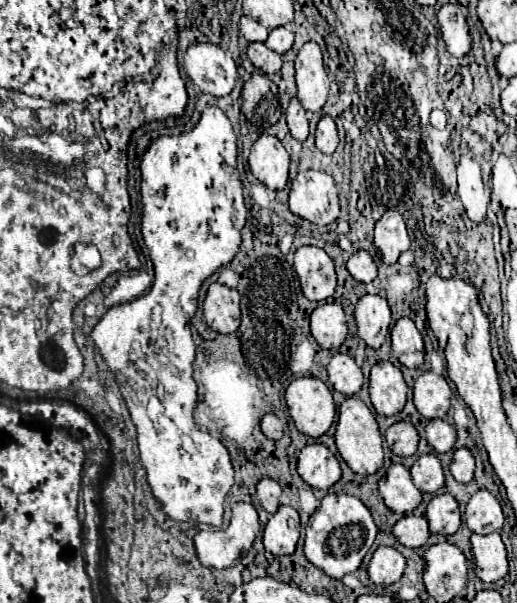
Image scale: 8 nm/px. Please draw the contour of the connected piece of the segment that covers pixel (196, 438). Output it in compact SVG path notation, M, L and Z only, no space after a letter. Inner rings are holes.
M218 106L202 110L198 124L190 132L182 132L178 140L164 140L156 136L150 140L148 150L142 156L142 238L148 246L148 256L154 264L154 284L146 296L110 308L92 330L92 340L104 356L108 368L118 368L126 378L126 384L134 390L136 400L128 400L130 416L136 426L140 462L146 470L146 480L154 498L160 502L162 512L172 520L200 522L208 526L222 526L224 496L234 484L234 468L226 446L202 432L192 415L192 394L197 384L193 378L193 362L196 344L190 332L190 320L198 308L198 292L202 282L212 276L220 266L228 264L238 246L240 230L246 224L246 208L242 196L242 182L236 172L236 134L228 116ZM162 394L162 412L158 414L158 426L148 414L148 402Z

